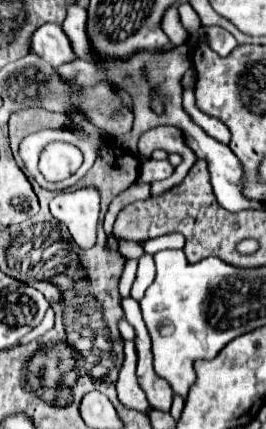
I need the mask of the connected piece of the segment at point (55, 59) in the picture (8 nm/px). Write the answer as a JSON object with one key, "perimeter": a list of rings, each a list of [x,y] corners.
{"perimeter":[[[43,25],[41,29],[37,29],[31,37],[31,51],[53,67],[71,63],[75,59],[71,41],[67,41],[61,25]]]}

